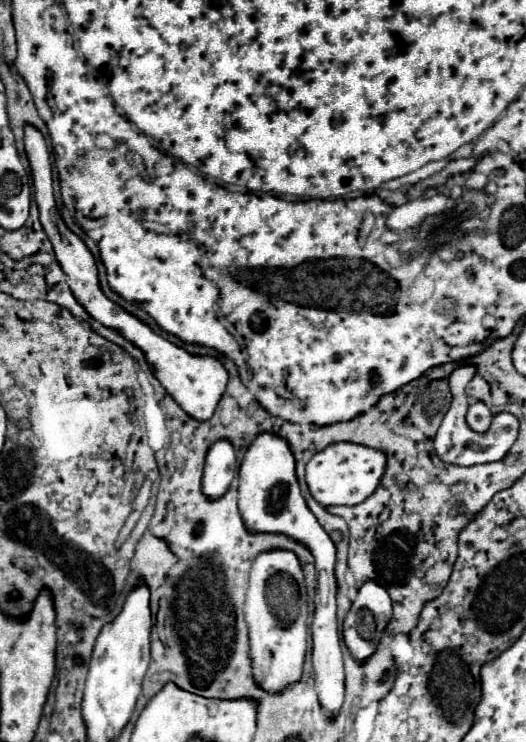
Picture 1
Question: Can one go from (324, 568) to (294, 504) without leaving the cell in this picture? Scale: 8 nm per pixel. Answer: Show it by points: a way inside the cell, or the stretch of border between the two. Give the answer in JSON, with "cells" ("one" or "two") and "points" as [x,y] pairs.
{"cells":"one","points":[[314,536]]}

